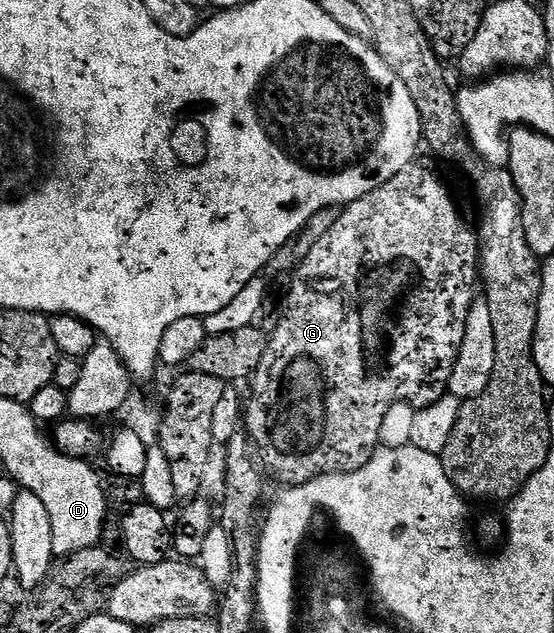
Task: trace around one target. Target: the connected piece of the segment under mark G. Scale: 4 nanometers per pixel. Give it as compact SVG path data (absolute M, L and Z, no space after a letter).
M420 162L406 166L402 174L394 174L390 182L378 186L378 190L370 190L370 194L366 194L361 200L355 200L341 211L338 222L334 222L334 226L330 226L330 230L326 230L326 234L318 238L306 262L295 269L288 297L284 300L284 309L280 312L280 325L271 329L266 354L262 354L262 362L250 381L252 397L247 397L242 424L262 464L264 459L263 467L272 471L274 479L281 480L281 485L295 486L319 476L362 470L362 466L370 462L376 449L381 447L379 431L382 430L382 420L390 406L404 401L419 410L438 402L446 395L450 374L462 346L462 334L466 334L466 318L470 314L470 306L478 298L479 267L480 246L473 225L471 228L460 217L460 212L456 209L447 186L440 181L439 174L423 168Z

